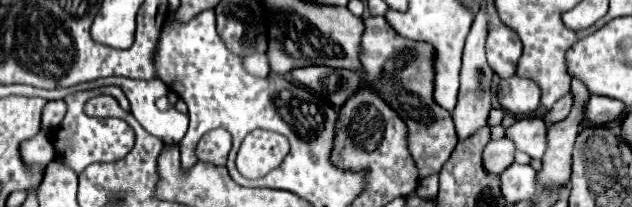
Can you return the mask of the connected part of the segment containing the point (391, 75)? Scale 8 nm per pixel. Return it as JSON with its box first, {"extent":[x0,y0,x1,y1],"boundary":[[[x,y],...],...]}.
{"extent":[292,16,456,179],"boundary":[[[367,16],[363,17],[364,37],[360,43],[360,65],[362,71],[348,71],[348,69],[332,69],[332,67],[304,67],[304,69],[296,69],[292,71],[292,79],[310,87],[312,91],[322,91],[322,97],[326,97],[334,107],[342,107],[358,89],[362,87],[370,87],[372,91],[376,91],[406,123],[408,127],[408,149],[412,151],[412,159],[416,163],[416,167],[420,169],[420,179],[434,175],[442,169],[442,165],[448,161],[452,149],[456,147],[456,131],[454,131],[454,123],[452,123],[452,115],[442,109],[440,105],[436,105],[436,101],[432,99],[432,89],[434,89],[434,69],[432,69],[432,61],[434,61],[434,49],[428,43],[420,43],[420,41],[410,41],[400,37],[383,16]]]}

